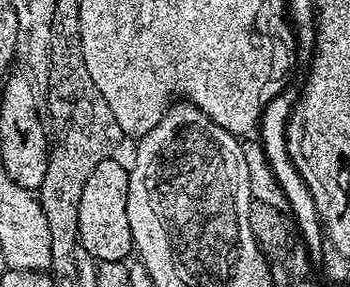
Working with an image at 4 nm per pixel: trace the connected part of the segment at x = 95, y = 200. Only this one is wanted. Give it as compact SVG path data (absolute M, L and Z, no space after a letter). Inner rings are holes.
M111 158L100 162L88 182L84 182L84 194L80 194L80 226L78 227L78 243L81 251L92 254L99 262L125 261L126 255L133 253L132 230L128 226L128 182L130 174L127 165L117 164Z

